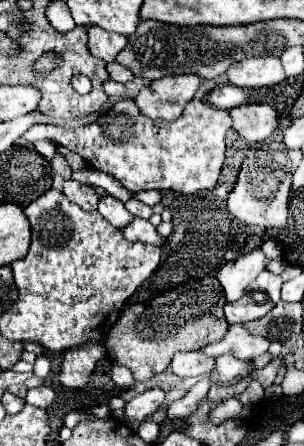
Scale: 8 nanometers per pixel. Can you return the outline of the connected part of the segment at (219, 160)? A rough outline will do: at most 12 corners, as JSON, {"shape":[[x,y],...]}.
{"shape":[[133,99],[87,127],[35,125],[127,191],[217,185],[229,111],[199,99],[171,123]]}

